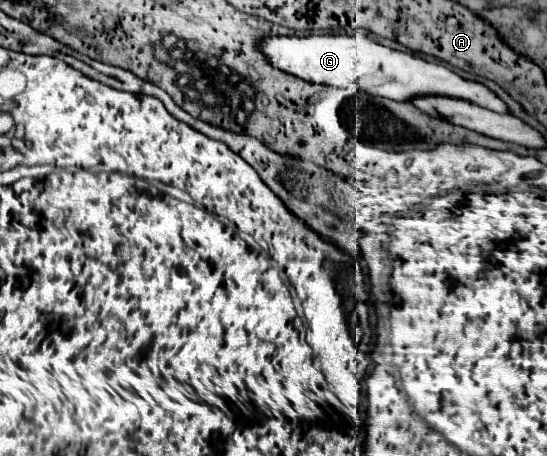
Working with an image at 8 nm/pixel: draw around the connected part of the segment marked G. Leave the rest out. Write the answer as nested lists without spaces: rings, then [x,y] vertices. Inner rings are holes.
[[[357,32],[355,36],[275,36],[263,40],[261,50],[267,54],[273,66],[307,82],[329,84],[337,88],[357,88],[371,96],[383,96],[391,100],[409,100],[411,94],[451,94],[493,112],[509,112],[509,106],[485,84],[465,80],[443,64],[427,62],[411,52],[399,52],[377,44],[363,32]]]

